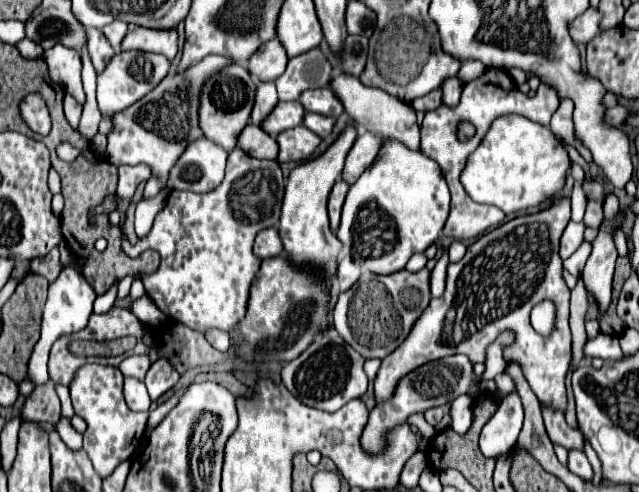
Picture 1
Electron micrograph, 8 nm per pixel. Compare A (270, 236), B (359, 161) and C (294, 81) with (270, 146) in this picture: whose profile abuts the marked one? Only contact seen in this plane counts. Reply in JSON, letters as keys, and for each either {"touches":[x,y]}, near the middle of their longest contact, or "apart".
{"A":"apart","B":"apart","C":"apart"}

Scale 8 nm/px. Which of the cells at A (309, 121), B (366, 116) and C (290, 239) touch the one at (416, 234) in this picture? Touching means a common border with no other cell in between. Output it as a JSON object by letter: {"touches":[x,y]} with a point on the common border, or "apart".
{"A":"apart","B":{"touches":[402,143]},"C":{"touches":[340,241]}}

